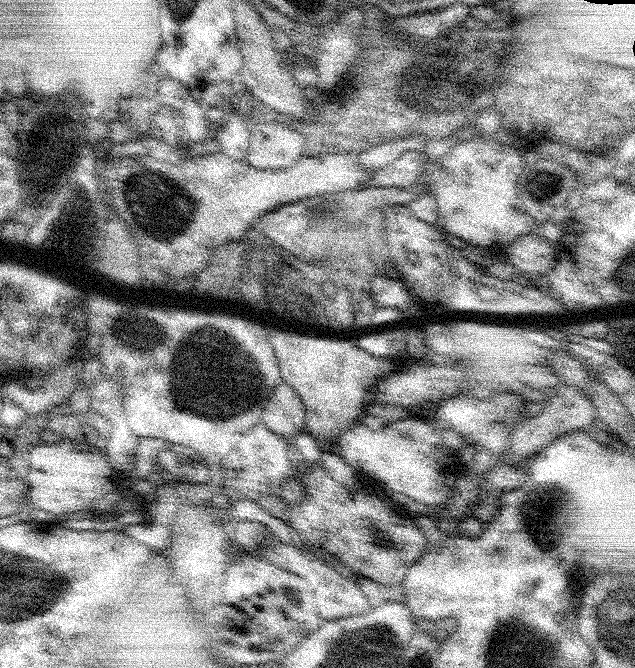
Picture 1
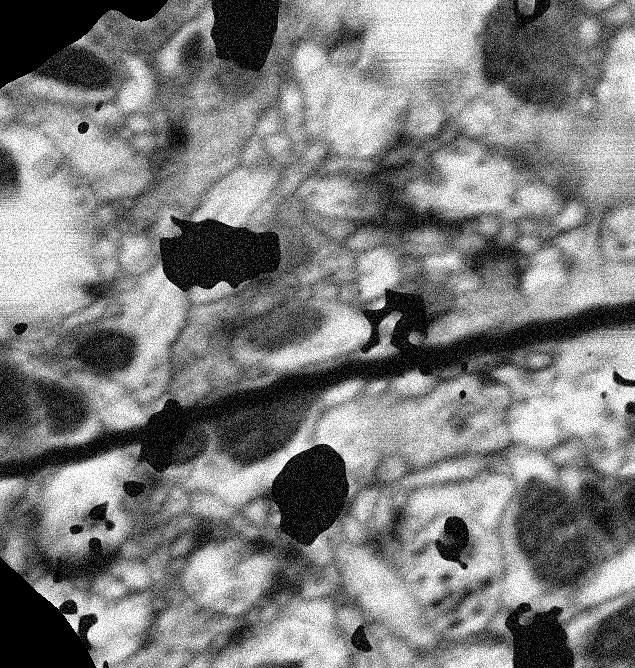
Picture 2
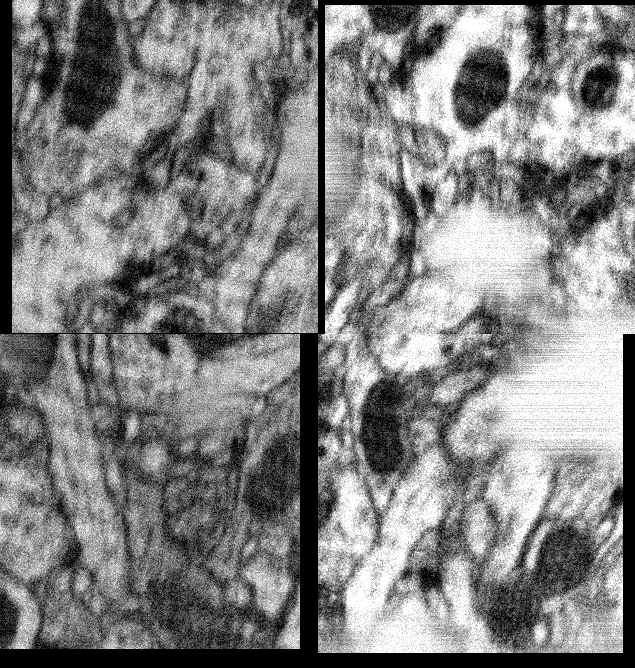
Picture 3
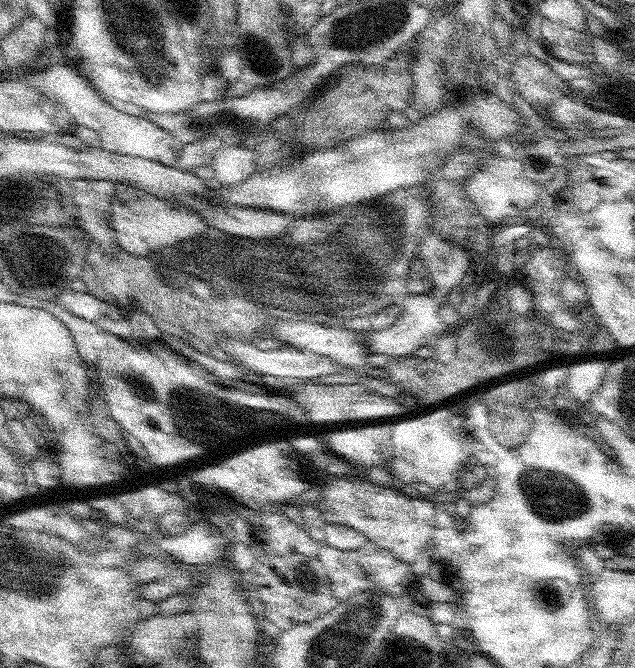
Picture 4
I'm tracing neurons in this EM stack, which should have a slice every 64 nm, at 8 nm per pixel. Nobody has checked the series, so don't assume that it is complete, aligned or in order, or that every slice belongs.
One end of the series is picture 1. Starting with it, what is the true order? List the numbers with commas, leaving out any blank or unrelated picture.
1, 2, 4, 3

